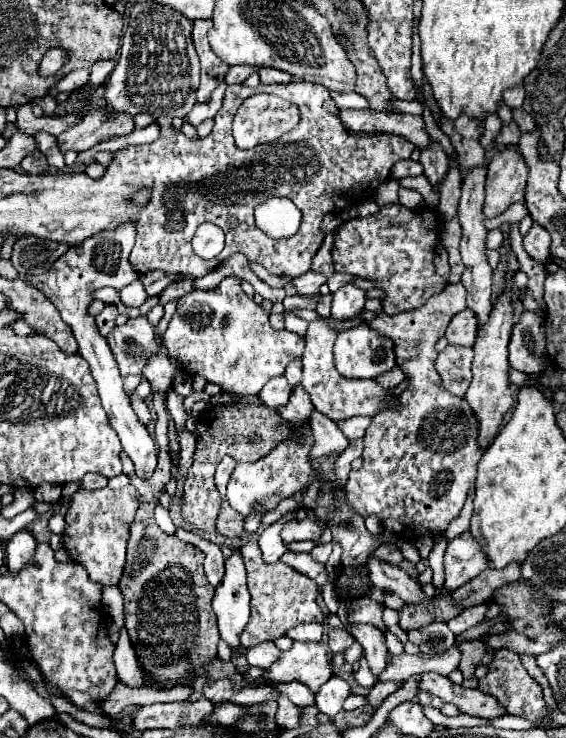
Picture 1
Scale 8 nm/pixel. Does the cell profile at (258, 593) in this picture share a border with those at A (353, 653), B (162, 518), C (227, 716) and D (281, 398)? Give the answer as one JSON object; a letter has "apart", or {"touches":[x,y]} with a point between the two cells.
{"A":"apart","B":"apart","C":"apart","D":"apart"}

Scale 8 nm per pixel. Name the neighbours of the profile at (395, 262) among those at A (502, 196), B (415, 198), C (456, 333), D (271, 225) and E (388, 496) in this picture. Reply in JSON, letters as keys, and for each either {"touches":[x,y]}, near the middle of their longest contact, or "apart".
{"A":"apart","B":{"touches":[408,206]},"C":"apart","D":"apart","E":{"touches":[415,309]}}

